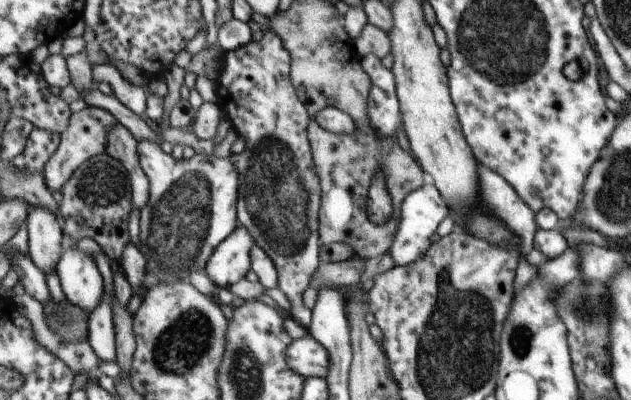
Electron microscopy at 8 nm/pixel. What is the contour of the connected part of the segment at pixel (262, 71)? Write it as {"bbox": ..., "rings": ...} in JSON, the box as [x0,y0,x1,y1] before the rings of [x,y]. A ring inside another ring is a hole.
{"bbox":[218,28,321,329],"rings":[[[264,28],[265,36],[261,41],[252,41],[248,46],[243,46],[235,51],[230,51],[226,53],[226,62],[224,62],[224,70],[222,71],[222,76],[218,81],[218,105],[221,110],[226,112],[229,119],[233,122],[233,126],[237,130],[238,136],[246,138],[248,141],[247,149],[240,154],[232,154],[230,157],[234,160],[234,164],[238,166],[238,172],[242,178],[242,194],[240,202],[238,202],[238,210],[241,221],[241,226],[250,230],[250,234],[254,236],[256,240],[256,245],[260,245],[270,256],[272,260],[276,262],[278,270],[280,270],[280,288],[282,292],[290,298],[290,314],[296,322],[299,322],[306,329],[312,322],[312,312],[303,301],[303,293],[310,288],[310,283],[313,282],[314,272],[318,270],[321,266],[320,260],[320,236],[319,236],[319,210],[321,201],[321,188],[319,183],[318,174],[316,168],[314,168],[314,160],[312,156],[312,150],[309,142],[308,128],[309,123],[312,122],[312,117],[309,115],[308,109],[300,102],[300,98],[296,96],[296,90],[292,84],[290,78],[291,72],[291,56],[288,50],[284,48],[282,44],[282,37],[278,36],[276,32],[272,32]]]}

